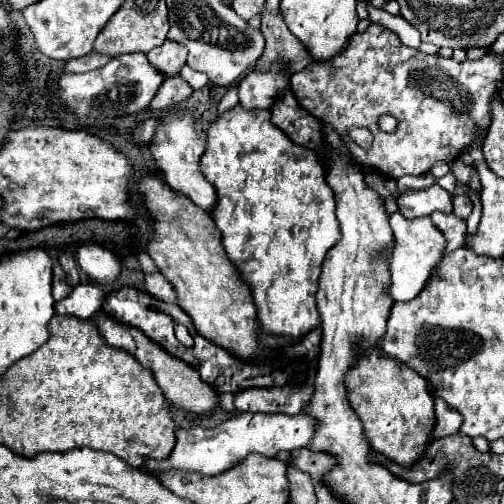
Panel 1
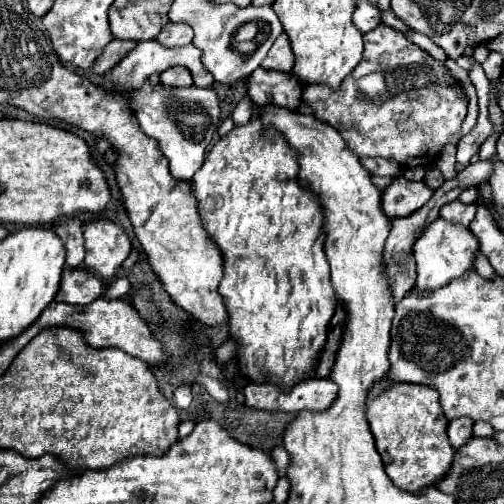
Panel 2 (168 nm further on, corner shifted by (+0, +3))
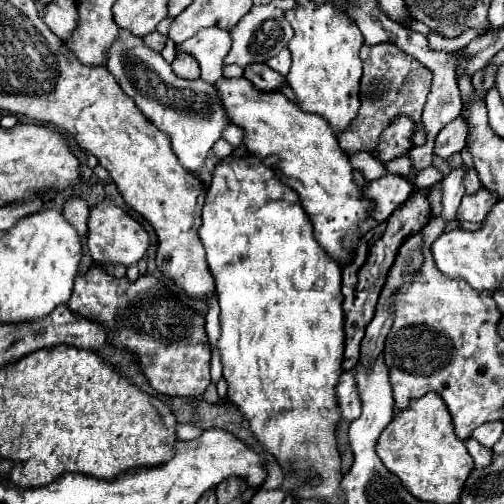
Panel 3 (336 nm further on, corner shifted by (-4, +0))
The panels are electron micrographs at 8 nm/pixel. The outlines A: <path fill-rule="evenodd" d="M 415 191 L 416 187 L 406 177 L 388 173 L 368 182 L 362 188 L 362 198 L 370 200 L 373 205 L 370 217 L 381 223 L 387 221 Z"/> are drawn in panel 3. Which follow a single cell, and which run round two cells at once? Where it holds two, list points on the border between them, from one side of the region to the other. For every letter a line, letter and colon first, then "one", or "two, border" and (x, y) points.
A: one

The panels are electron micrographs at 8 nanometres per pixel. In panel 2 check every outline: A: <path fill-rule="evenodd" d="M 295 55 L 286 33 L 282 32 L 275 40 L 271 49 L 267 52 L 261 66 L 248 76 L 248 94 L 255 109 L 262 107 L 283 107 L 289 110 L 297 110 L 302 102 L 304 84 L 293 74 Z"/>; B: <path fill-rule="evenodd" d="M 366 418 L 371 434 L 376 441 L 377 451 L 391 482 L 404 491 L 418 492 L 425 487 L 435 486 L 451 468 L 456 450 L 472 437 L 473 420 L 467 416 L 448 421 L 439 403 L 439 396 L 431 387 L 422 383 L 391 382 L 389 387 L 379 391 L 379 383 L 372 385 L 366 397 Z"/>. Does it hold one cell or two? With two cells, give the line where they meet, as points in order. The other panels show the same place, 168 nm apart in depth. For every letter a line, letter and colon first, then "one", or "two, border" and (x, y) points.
A: two, border (261, 66), (282, 72), (292, 72)
B: two, border (448, 421), (446, 435), (450, 445), (455, 450)

